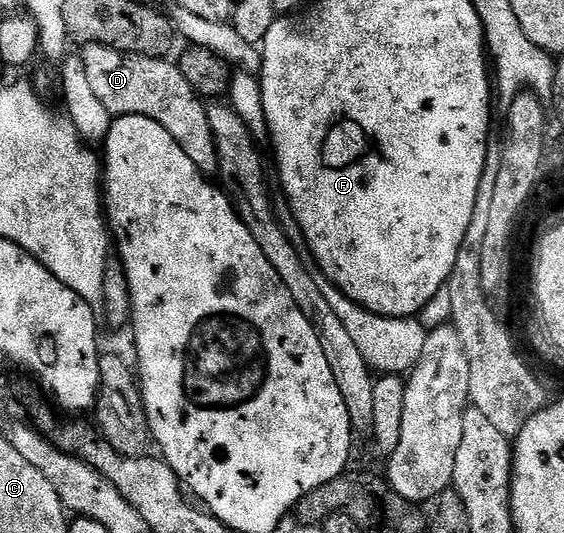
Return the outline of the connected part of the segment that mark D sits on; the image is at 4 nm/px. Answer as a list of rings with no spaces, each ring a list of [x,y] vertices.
[[[84,45],[81,49],[81,58],[85,76],[89,81],[89,88],[97,99],[101,101],[102,107],[115,117],[124,117],[125,115],[145,115],[145,119],[153,119],[153,123],[161,123],[173,139],[193,159],[193,163],[204,175],[211,175],[218,170],[219,156],[217,147],[213,139],[213,133],[209,127],[208,108],[204,105],[198,95],[189,87],[189,82],[185,80],[185,75],[181,75],[178,64],[162,57],[138,57],[136,53],[119,53],[116,49],[110,49],[104,45]]]

